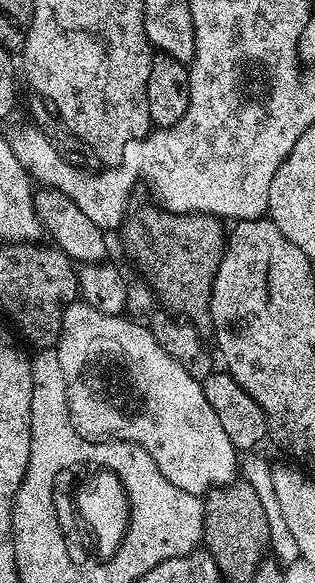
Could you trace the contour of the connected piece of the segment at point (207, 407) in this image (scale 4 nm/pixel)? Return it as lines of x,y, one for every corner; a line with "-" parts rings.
80,299
65,308
61,338
55,348
67,379
69,412
77,432
90,439
114,437
119,441
134,441
155,459
164,477
188,493
205,495
230,484
239,473
239,453
231,439
227,439
227,431
223,431
223,423
219,423
217,409
206,397
202,382
191,379
191,375
155,343
148,324
136,325
127,318
103,315
103,311
95,311
95,307

